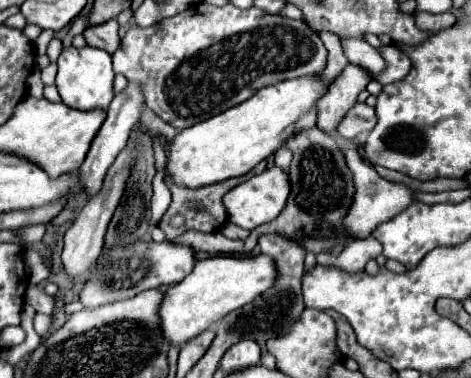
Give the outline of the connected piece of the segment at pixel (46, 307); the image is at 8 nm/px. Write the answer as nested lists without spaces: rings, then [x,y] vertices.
[[[28,288],[28,292],[26,292],[26,302],[28,302],[30,306],[34,306],[36,312],[42,312],[42,314],[54,314],[54,310],[56,310],[56,306],[54,306],[56,300],[54,300],[52,296],[36,290],[36,288]]]

